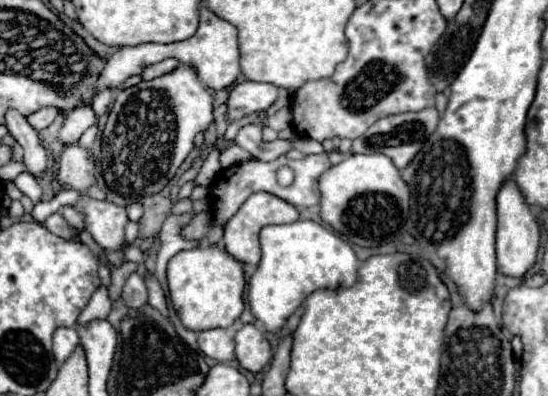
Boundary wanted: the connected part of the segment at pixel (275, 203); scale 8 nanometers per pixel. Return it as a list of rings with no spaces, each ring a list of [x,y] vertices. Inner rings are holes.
[[[252,193],[242,207],[236,211],[236,215],[226,223],[224,227],[224,247],[228,255],[238,259],[246,265],[258,265],[260,263],[260,245],[258,245],[258,233],[264,225],[272,223],[294,223],[298,221],[298,209],[284,199],[278,199],[270,193]]]

